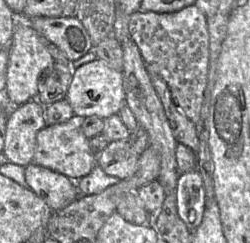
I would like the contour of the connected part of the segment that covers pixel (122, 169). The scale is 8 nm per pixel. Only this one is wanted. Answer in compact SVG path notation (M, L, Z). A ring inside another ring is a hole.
M129 140L110 142L99 154L97 165L110 176L120 180L132 176L138 166L138 155L129 143Z

